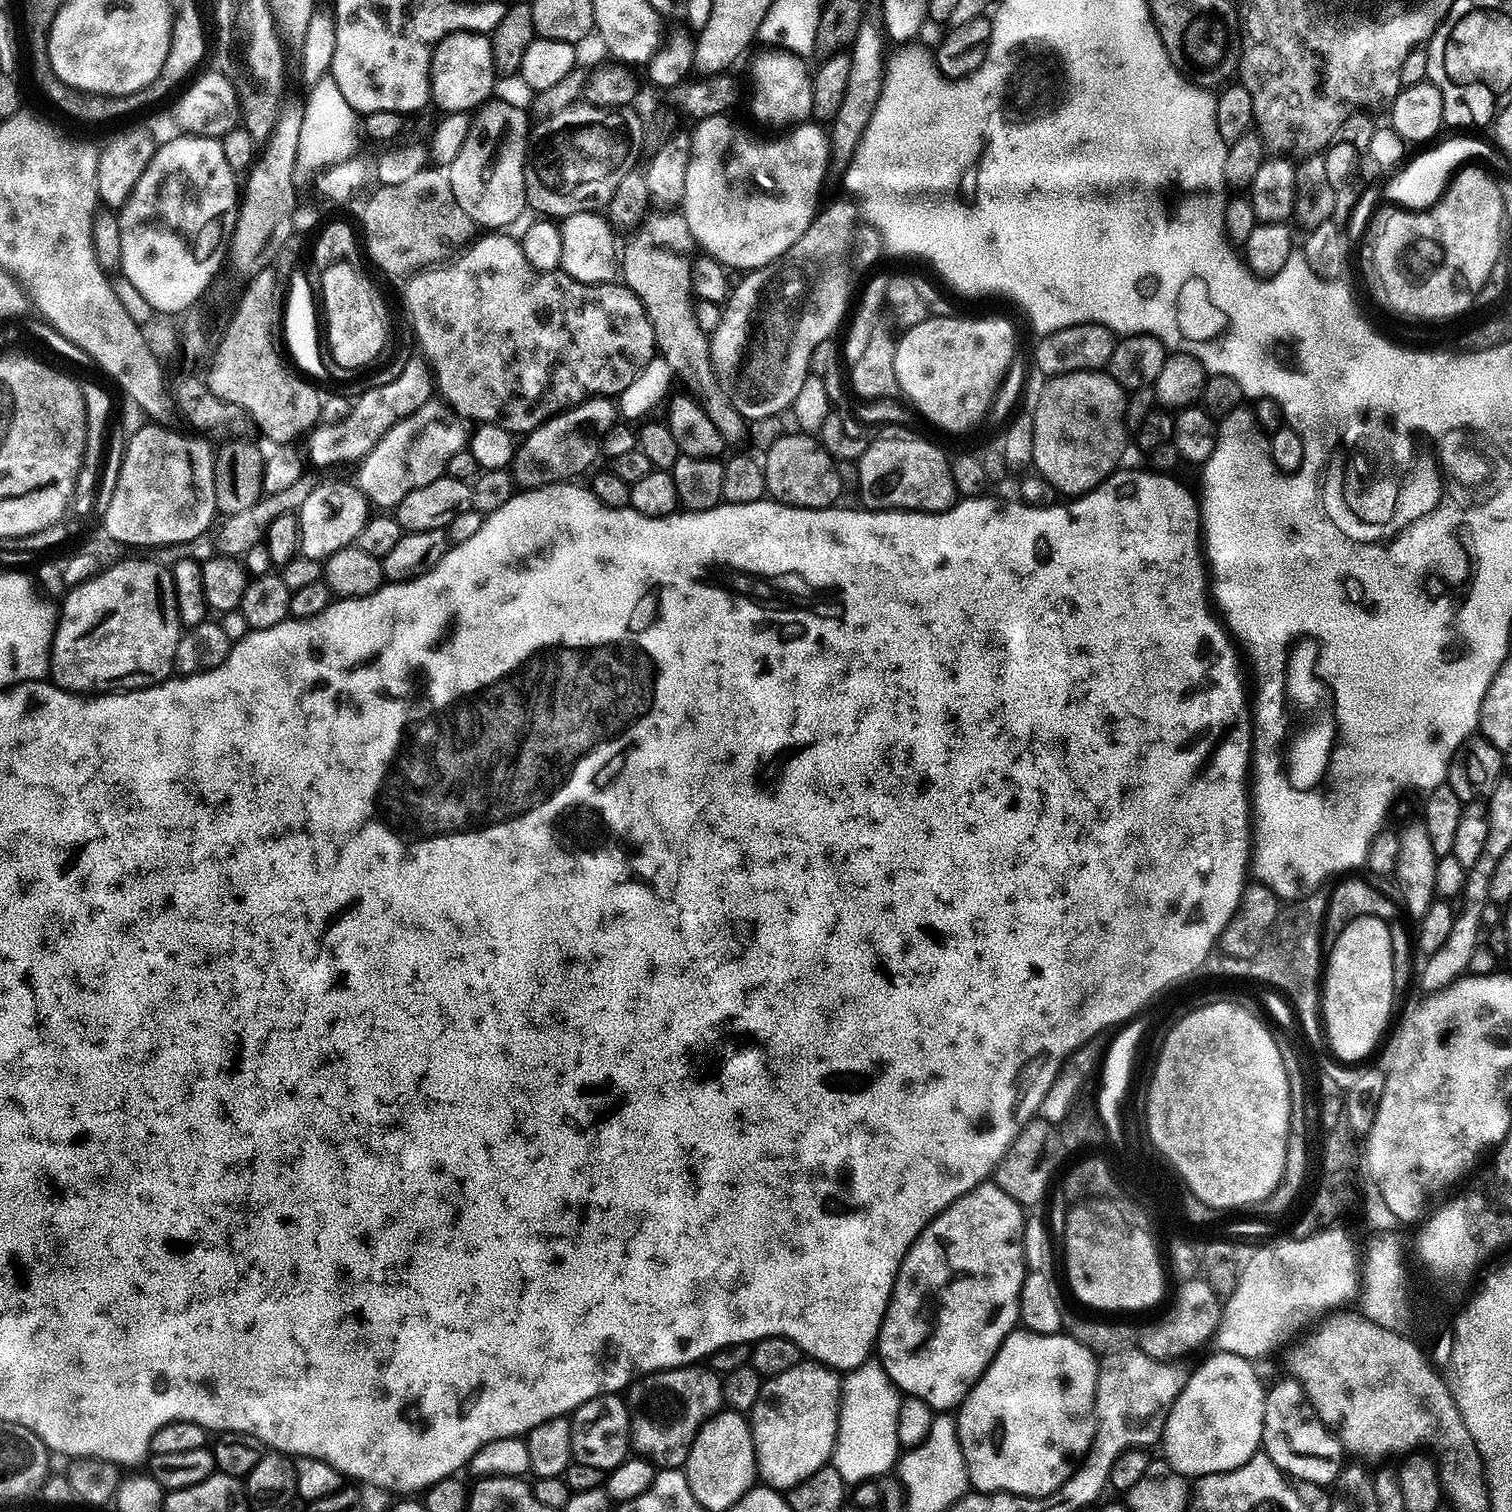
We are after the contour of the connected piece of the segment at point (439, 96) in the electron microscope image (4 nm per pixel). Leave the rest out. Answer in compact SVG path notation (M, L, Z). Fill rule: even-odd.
M452 32L443 36L432 52L430 100L441 108L441 113L471 113L493 95L496 80L498 73L492 61L492 41L483 32Z

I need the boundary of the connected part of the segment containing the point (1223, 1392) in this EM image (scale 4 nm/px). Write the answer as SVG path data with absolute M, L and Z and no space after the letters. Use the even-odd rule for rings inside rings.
M1223 1350L1217 1353L1217 1356L1202 1361L1196 1369L1191 1369L1186 1386L1182 1394L1178 1394L1164 1427L1162 1445L1164 1444L1164 1456L1168 1459L1167 1467L1189 1478L1234 1470L1262 1448L1266 1384L1260 1381L1260 1376L1256 1373L1257 1365L1253 1361Z

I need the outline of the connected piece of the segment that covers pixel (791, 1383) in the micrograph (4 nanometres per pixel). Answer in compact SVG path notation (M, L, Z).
M819 1362L795 1364L786 1374L769 1376L761 1383L750 1423L756 1471L767 1487L787 1490L798 1486L798 1482L810 1478L814 1470L831 1461L840 1425L841 1391L842 1380L837 1369Z

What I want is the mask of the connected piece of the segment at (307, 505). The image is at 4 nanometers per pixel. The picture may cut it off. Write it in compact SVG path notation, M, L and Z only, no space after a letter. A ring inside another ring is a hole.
M328 480L325 484L317 483L310 498L302 502L298 509L300 517L300 552L303 555L323 561L333 556L338 550L355 545L362 526L370 519L370 501L355 483L347 484L344 480Z

